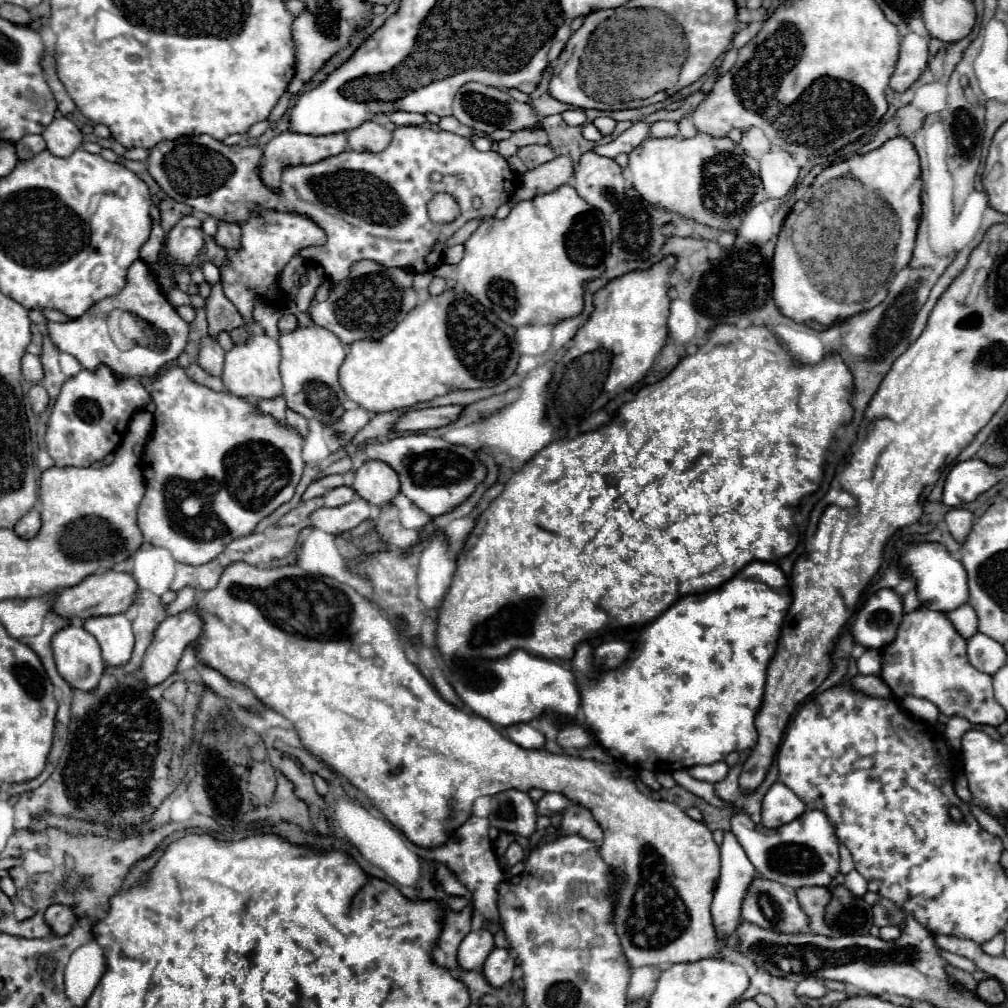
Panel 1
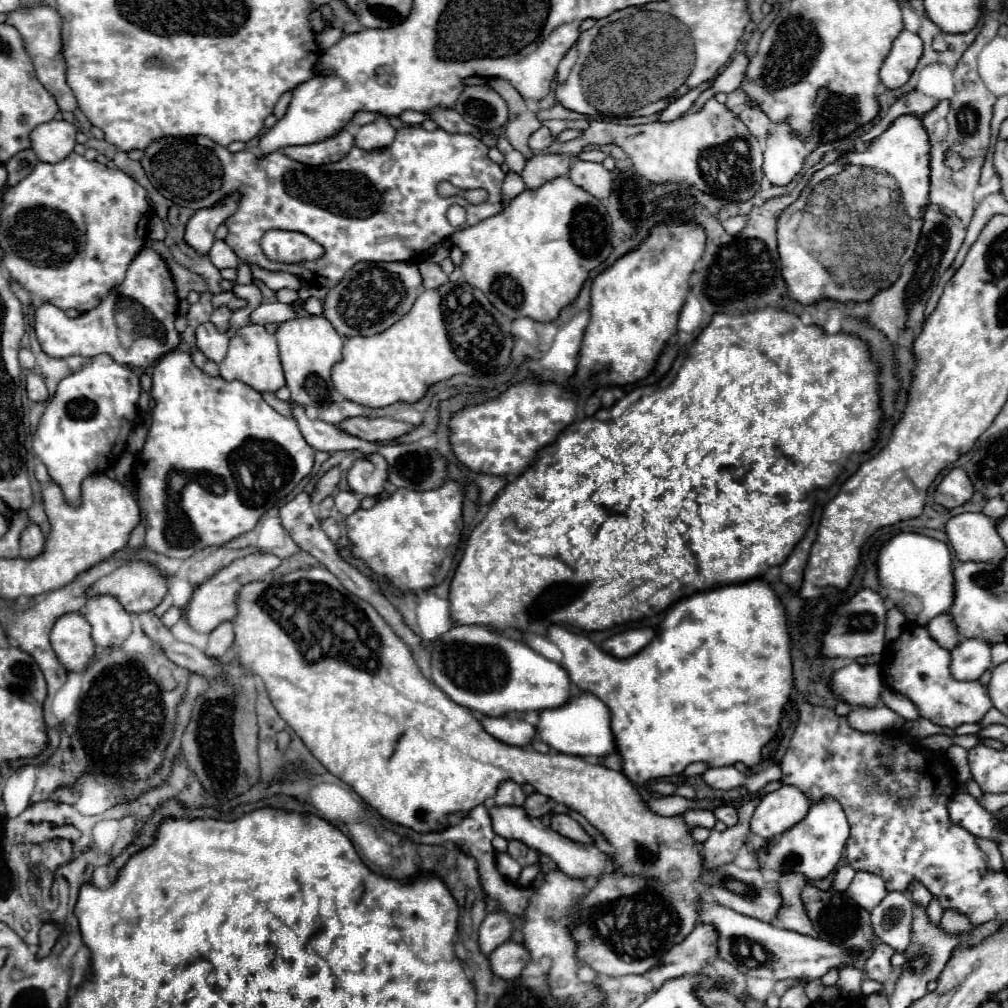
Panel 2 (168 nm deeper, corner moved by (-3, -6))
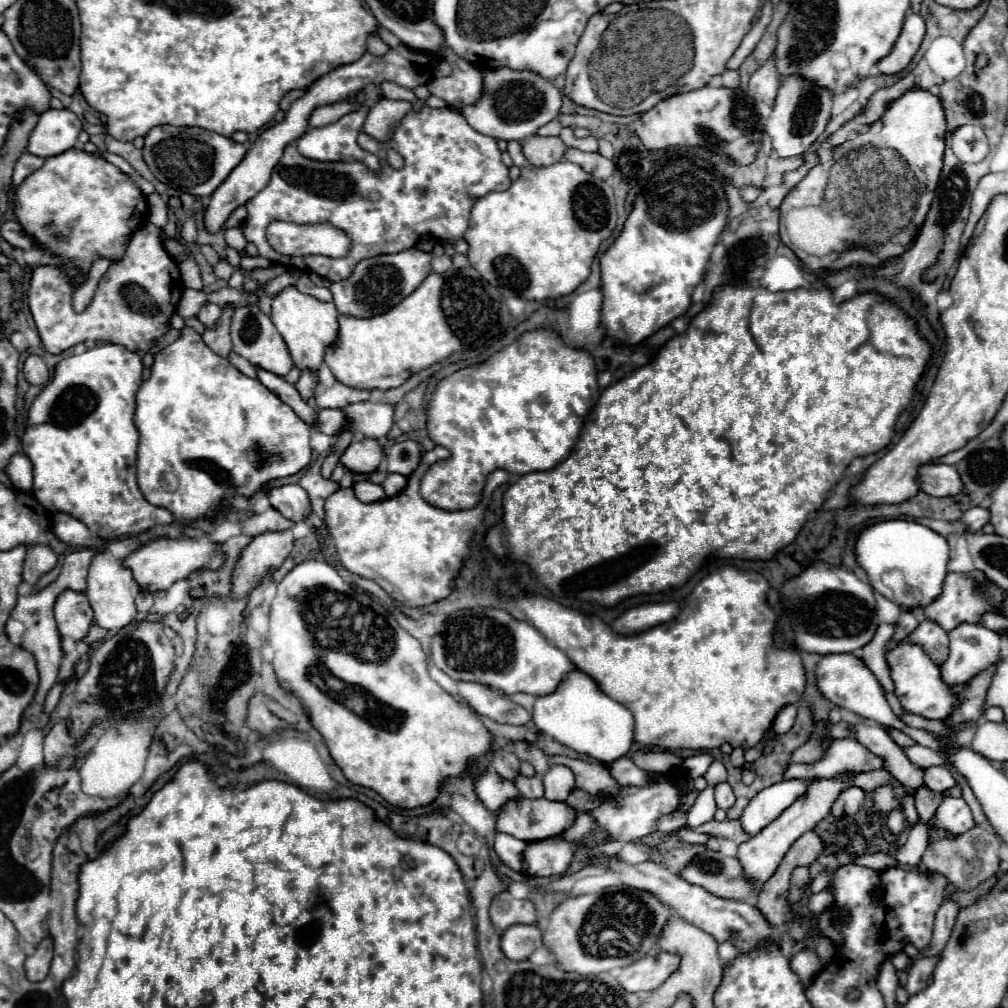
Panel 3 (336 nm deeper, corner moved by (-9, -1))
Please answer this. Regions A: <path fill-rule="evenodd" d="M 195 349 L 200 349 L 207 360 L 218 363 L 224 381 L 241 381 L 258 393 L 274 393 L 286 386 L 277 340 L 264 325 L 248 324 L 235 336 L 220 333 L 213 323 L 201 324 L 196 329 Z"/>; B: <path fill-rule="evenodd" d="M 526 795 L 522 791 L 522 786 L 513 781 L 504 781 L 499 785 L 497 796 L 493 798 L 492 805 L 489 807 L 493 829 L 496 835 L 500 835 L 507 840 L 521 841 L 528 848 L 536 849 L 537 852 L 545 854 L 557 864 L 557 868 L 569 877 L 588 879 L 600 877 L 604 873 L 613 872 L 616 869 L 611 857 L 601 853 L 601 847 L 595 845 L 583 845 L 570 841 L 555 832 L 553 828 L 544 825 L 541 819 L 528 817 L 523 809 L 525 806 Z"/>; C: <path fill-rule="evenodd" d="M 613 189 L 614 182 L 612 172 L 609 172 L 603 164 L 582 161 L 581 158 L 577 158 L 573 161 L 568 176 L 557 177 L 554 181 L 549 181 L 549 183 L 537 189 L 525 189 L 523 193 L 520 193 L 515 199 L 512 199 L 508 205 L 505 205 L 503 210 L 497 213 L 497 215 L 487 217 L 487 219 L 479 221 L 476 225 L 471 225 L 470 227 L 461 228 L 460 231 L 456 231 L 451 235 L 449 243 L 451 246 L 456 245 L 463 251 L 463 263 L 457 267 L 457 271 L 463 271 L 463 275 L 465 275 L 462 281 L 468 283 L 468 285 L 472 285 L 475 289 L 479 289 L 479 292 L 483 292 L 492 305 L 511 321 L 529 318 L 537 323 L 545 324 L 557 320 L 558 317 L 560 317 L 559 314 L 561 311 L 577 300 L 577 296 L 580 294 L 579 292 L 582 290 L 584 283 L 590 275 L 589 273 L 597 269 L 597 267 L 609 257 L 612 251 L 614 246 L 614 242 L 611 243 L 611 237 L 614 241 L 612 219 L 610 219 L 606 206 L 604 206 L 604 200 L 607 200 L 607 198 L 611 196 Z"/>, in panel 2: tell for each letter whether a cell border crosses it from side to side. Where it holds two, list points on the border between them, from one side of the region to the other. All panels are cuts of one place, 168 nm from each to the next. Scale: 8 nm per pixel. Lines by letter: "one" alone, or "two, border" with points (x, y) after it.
A: two, border (230, 336), (226, 353), (220, 364)
B: two, border (492, 805), (507, 806), (522, 808)
C: two, border (568, 175), (580, 188), (603, 202)

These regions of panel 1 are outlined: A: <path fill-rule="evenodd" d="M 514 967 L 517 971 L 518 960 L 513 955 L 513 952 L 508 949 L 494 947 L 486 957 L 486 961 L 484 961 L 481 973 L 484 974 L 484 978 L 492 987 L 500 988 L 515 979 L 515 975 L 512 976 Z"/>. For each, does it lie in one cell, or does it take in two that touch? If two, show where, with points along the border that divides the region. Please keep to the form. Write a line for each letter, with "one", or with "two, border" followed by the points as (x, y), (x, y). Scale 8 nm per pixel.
A: one

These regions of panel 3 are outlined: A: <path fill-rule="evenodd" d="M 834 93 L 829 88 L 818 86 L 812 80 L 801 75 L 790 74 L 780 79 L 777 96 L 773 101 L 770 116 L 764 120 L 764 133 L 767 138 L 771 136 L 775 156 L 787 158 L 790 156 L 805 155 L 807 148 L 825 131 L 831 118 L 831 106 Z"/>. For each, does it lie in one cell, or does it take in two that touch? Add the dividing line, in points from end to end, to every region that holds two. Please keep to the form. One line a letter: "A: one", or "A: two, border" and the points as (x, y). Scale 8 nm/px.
A: one

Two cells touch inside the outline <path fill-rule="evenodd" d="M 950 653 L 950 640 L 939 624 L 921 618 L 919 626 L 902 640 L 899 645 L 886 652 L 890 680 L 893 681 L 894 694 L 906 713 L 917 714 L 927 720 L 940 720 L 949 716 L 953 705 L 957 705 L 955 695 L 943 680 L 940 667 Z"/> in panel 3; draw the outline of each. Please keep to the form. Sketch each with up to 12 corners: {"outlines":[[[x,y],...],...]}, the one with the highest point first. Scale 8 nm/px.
{"outlines":[[[921,618],[907,636],[934,664],[947,660],[950,640],[939,624]],[[909,639],[886,652],[906,713],[942,721],[957,705],[939,665]]]}

